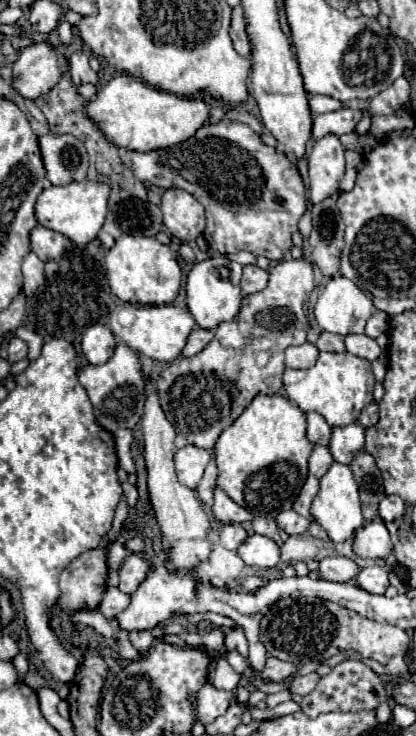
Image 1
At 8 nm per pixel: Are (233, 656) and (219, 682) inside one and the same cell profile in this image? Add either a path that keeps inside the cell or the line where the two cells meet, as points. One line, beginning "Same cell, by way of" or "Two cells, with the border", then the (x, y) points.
Two cells, with the border (225, 656), (226, 661), (242, 677)

